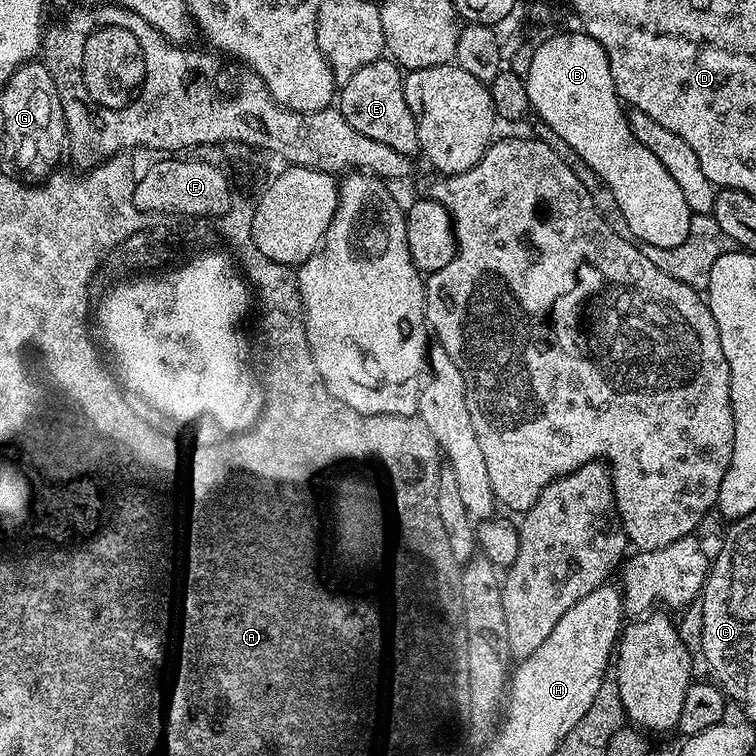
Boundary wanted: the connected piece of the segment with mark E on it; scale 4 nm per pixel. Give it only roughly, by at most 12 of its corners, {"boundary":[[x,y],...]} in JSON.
{"boundary":[[391,58],[339,89],[358,134],[415,157],[418,126]]}

